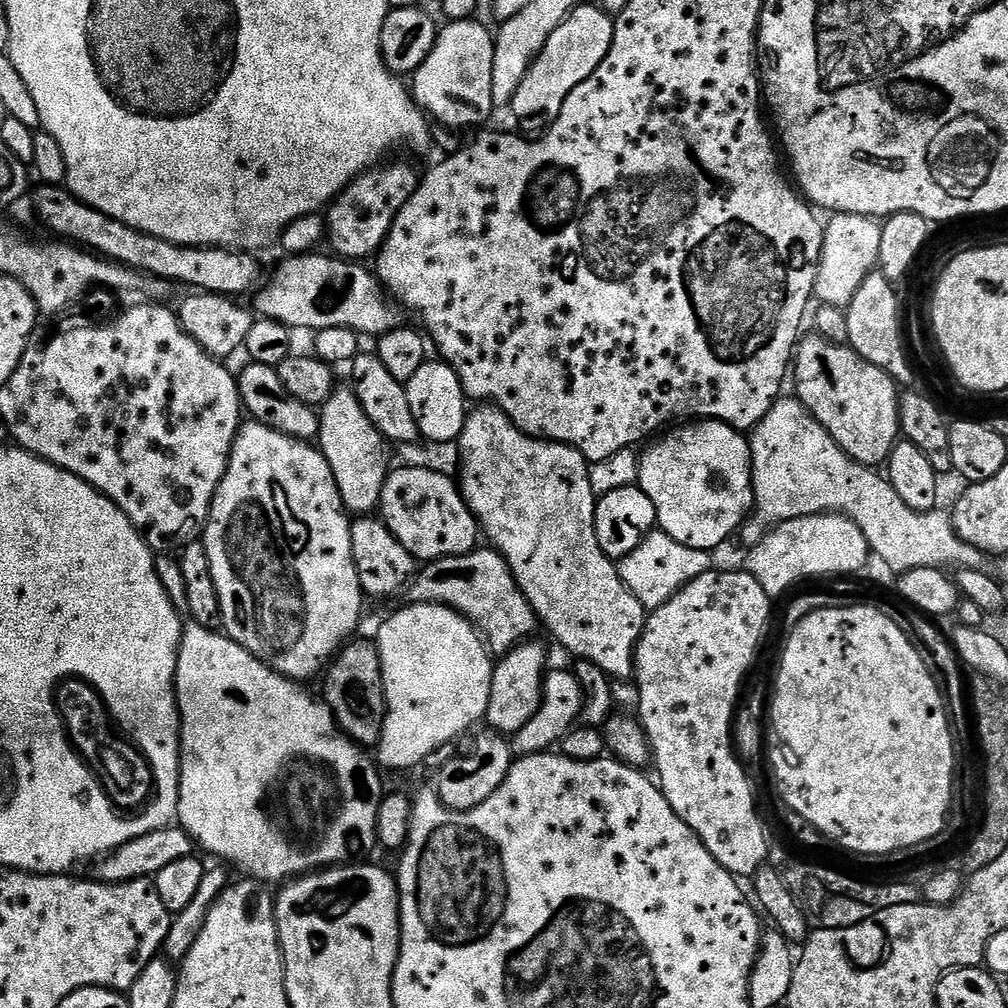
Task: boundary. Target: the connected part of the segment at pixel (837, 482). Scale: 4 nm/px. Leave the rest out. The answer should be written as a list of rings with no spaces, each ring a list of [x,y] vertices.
[[[781,398],[768,411],[766,416],[756,424],[750,433],[750,447],[752,450],[752,505],[747,520],[740,526],[738,540],[745,546],[758,544],[760,539],[777,528],[782,522],[802,518],[803,516],[817,516],[823,512],[834,512],[838,516],[850,518],[864,532],[871,555],[876,556],[895,574],[903,574],[919,568],[938,568],[941,570],[955,570],[969,568],[970,570],[985,571],[989,567],[989,557],[974,546],[970,546],[956,533],[952,525],[951,515],[947,511],[933,510],[919,512],[910,510],[894,486],[883,475],[880,476],[875,467],[860,464],[850,458],[830,438],[830,434],[816,419],[809,414],[804,405],[795,398]]]

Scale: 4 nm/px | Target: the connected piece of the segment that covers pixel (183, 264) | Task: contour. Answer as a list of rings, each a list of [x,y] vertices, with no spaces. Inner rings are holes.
[[[44,184],[36,193],[34,192],[31,193],[33,210],[40,215],[40,220],[46,227],[53,228],[60,235],[57,237],[67,238],[99,254],[103,259],[124,264],[135,272],[157,276],[173,285],[189,284],[192,287],[189,289],[192,290],[213,292],[219,296],[233,298],[240,298],[243,292],[251,293],[261,283],[260,264],[252,257],[255,255],[251,251],[207,246],[195,248],[189,244],[175,244],[151,236],[142,230],[126,226],[126,222],[118,222],[110,218],[110,214],[102,214],[94,210],[89,204],[83,204],[64,186]]]

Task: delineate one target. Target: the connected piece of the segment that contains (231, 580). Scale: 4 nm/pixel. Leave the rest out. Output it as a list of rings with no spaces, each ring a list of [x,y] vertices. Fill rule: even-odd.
[[[241,423],[232,442],[232,452],[228,455],[228,465],[224,471],[224,477],[218,490],[212,496],[208,522],[202,533],[206,558],[210,558],[210,574],[214,578],[214,586],[218,590],[220,623],[226,635],[234,642],[241,644],[246,650],[253,652],[261,662],[275,670],[280,676],[287,676],[289,680],[297,682],[308,682],[304,680],[312,680],[316,675],[319,677],[331,665],[340,649],[357,635],[356,627],[360,624],[360,611],[363,610],[364,603],[366,603],[364,591],[360,589],[358,582],[358,570],[354,566],[352,557],[351,529],[349,513],[344,507],[340,491],[334,482],[334,470],[330,470],[330,462],[326,462],[326,458],[315,443],[295,440],[278,430],[270,430],[270,426],[265,424]]]

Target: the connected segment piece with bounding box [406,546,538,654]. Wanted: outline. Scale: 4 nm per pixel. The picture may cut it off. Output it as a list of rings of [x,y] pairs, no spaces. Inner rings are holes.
[[[480,546],[461,556],[427,561],[412,577],[406,595],[408,604],[444,604],[453,608],[471,622],[485,645],[496,654],[510,652],[516,645],[525,643],[531,637],[528,635],[538,628],[530,602],[526,602],[502,554],[491,546]]]

